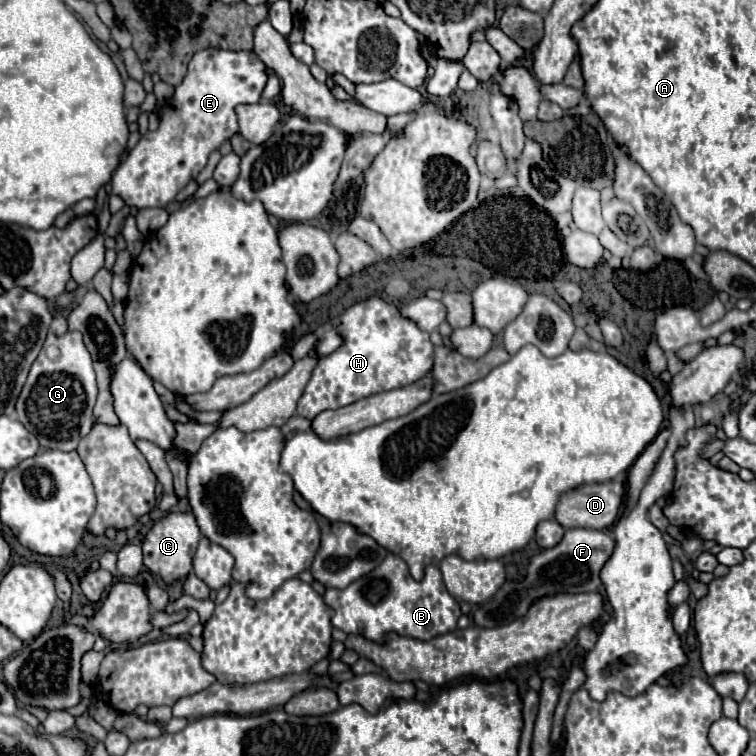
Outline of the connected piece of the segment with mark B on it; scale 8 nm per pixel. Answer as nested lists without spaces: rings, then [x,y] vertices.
[[[388,553],[386,559],[362,579],[356,579],[344,589],[328,587],[324,603],[334,609],[332,625],[344,633],[358,633],[370,641],[382,641],[386,633],[394,631],[402,637],[414,637],[430,641],[436,635],[444,635],[456,629],[456,621],[462,615],[458,601],[446,591],[442,573],[436,565],[428,565],[424,579],[414,581],[406,563]]]

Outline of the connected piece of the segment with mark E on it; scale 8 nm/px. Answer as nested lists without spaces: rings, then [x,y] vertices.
[[[206,49],[198,51],[194,59],[188,63],[188,73],[184,81],[176,87],[168,105],[160,111],[160,125],[156,131],[148,131],[138,145],[126,155],[116,173],[112,175],[112,193],[122,197],[122,201],[130,207],[166,207],[176,199],[178,191],[188,185],[208,163],[208,157],[214,149],[218,149],[226,139],[230,139],[238,131],[234,107],[240,103],[256,103],[260,101],[260,93],[266,85],[266,65],[254,55],[246,51],[222,51],[222,49]]]

